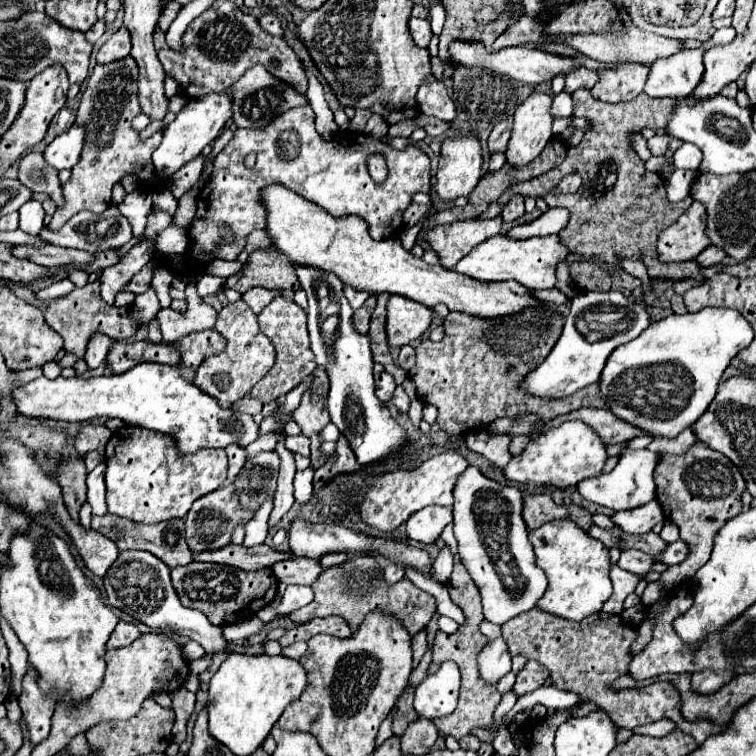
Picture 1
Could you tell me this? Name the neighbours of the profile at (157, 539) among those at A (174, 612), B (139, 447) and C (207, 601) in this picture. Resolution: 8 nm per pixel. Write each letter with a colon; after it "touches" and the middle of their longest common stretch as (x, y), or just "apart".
A: touches (151, 554)
B: touches (142, 522)
C: touches (182, 565)

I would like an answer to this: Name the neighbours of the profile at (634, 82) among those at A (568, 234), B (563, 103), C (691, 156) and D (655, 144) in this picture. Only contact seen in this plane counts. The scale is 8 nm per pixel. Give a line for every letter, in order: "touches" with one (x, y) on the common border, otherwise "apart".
A: touches (610, 102)
B: apart
C: apart
D: apart

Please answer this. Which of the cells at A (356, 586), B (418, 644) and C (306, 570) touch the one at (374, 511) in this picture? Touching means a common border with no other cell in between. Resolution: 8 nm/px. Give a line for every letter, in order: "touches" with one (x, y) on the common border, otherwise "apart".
A: apart
B: apart
C: apart

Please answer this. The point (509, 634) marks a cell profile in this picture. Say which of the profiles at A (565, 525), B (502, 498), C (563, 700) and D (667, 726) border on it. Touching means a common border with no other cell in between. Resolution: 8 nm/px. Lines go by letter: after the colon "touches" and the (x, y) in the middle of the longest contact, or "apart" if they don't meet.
A: touches (567, 618)
B: touches (518, 614)
C: touches (567, 690)
D: touches (658, 720)

